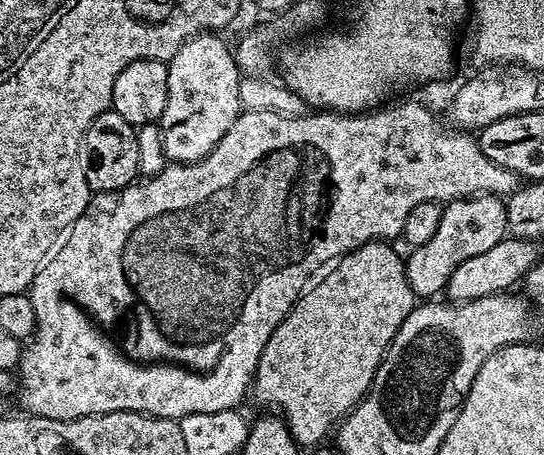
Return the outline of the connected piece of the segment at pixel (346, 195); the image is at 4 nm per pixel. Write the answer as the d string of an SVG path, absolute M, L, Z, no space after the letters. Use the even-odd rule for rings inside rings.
M408 100L405 104L392 104L377 107L375 110L369 110L359 114L341 114L338 112L329 112L327 110L317 111L316 116L305 114L302 116L283 116L277 112L245 112L241 111L237 116L234 126L222 134L218 146L210 154L206 154L202 159L195 160L192 164L173 164L169 163L157 176L150 176L141 179L139 182L133 182L126 188L118 192L98 192L93 195L92 201L86 206L86 210L81 216L73 222L72 227L68 229L63 237L62 243L55 249L53 255L48 257L48 261L38 270L30 289L32 305L34 306L34 318L36 319L36 331L32 333L31 340L23 345L20 353L20 362L18 365L18 392L20 388L20 404L25 413L32 418L41 418L43 420L77 420L83 416L101 416L107 412L145 412L150 418L161 416L167 420L179 422L184 416L190 414L211 414L214 411L226 411L228 409L239 409L241 407L244 395L249 395L252 382L256 378L256 367L262 358L262 350L266 350L266 342L274 334L274 330L287 318L288 311L295 306L297 300L304 295L309 287L310 281L325 266L331 265L348 252L353 252L355 248L360 248L368 244L371 240L382 240L392 242L403 233L406 214L418 206L418 202L447 202L449 200L461 200L463 196L478 196L487 194L490 196L507 197L520 187L521 177L516 176L510 170L490 162L480 149L479 139L475 135L469 134L464 130L451 130L452 132L439 132L436 129L436 120L432 117L432 112L424 104L419 104L416 100Z

